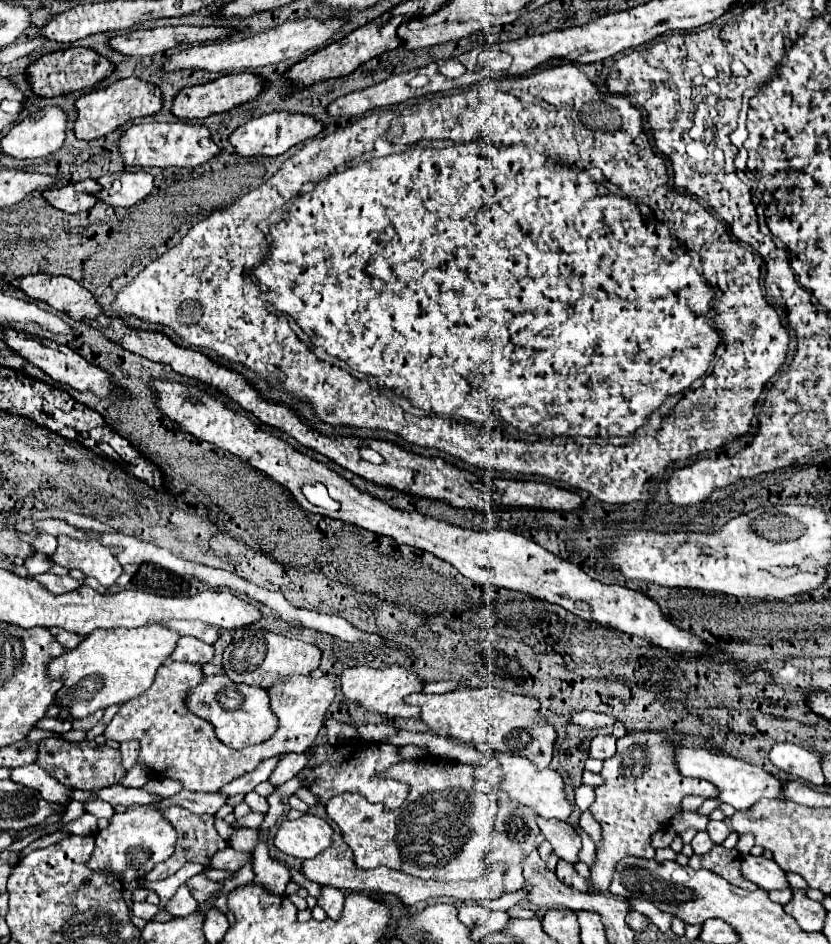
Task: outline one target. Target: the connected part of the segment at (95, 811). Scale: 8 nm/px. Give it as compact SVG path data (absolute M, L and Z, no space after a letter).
M99 798L87 800L87 802L85 802L85 810L91 812L93 816L97 816L97 818L107 818L107 820L115 814L115 812L113 812L113 806L111 806L109 802L99 800Z

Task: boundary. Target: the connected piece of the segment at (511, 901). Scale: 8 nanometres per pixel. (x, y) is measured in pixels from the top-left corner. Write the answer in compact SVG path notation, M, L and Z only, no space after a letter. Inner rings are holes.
M519 890L513 894L503 894L499 900L480 900L478 904L486 908L495 908L495 910L509 910L511 906L515 906L517 902L521 902L525 898L527 898L527 892Z

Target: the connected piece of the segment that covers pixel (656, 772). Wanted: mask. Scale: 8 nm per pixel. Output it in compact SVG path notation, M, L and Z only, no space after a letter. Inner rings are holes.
M679 730L631 732L617 740L617 754L605 760L601 770L605 784L595 788L597 798L589 808L603 830L601 842L597 846L597 860L591 866L591 882L595 890L599 892L609 890L615 864L623 856L639 856L639 858L655 856L655 848L651 846L651 836L657 830L671 824L671 818L681 810L681 800L685 796L689 794L703 798L719 796L719 790L711 782L679 774L673 762L673 746L689 746L689 748L703 748L729 754L723 748L715 746L711 740L705 740L697 734L685 734Z

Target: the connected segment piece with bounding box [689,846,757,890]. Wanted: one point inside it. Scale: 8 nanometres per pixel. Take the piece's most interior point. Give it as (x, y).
(726, 863)

